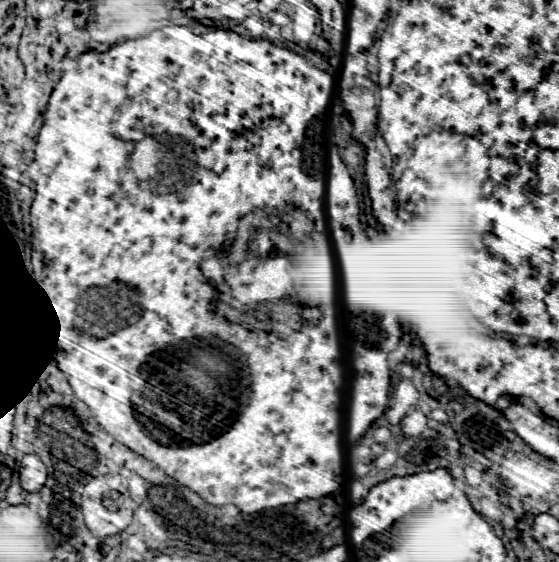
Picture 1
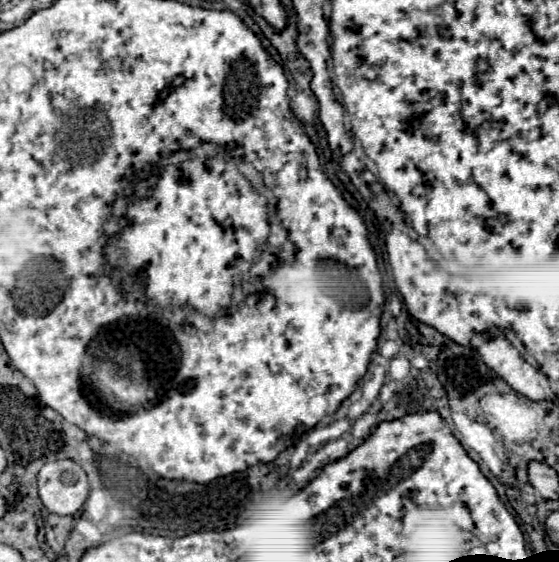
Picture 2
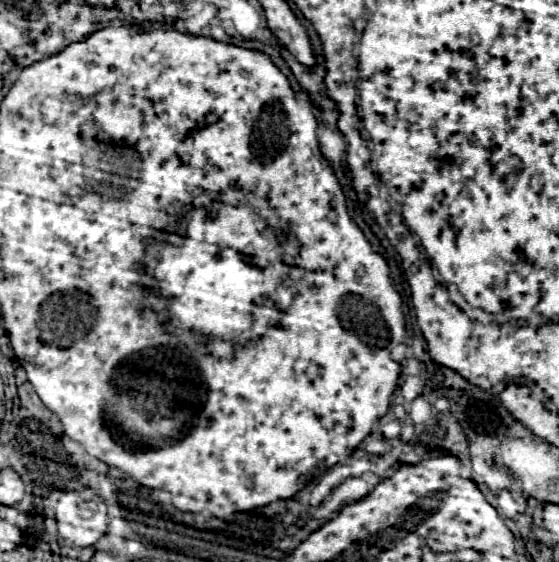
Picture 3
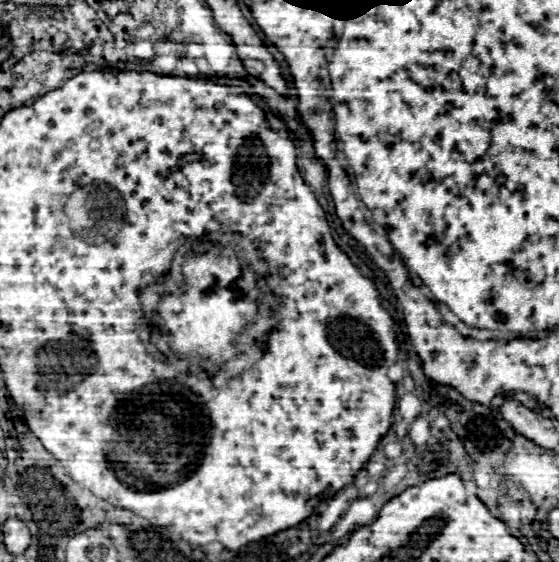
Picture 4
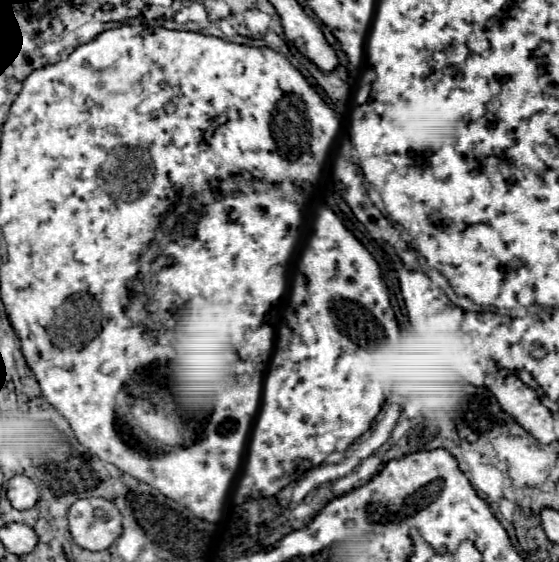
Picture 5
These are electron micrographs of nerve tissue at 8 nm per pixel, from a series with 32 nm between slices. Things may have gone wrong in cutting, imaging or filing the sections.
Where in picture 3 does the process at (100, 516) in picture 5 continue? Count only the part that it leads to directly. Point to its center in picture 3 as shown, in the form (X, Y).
(81, 517)

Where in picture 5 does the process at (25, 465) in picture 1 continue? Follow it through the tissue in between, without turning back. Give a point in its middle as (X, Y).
(23, 493)

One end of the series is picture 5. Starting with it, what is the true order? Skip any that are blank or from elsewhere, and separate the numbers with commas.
5, 2, 3, 4, 1

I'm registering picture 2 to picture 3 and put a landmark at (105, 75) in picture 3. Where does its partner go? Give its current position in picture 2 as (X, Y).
(73, 42)

